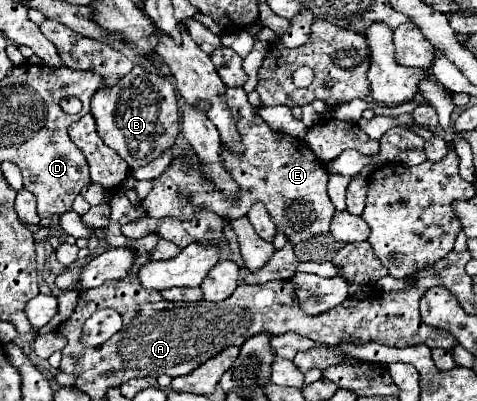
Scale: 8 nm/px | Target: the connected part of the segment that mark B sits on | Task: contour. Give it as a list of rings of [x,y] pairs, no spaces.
[[[135,65],[133,71],[119,81],[119,85],[101,87],[91,99],[91,115],[95,117],[97,133],[103,143],[117,151],[132,169],[151,163],[163,151],[171,149],[181,131],[175,87],[171,81],[145,71],[141,65]]]

